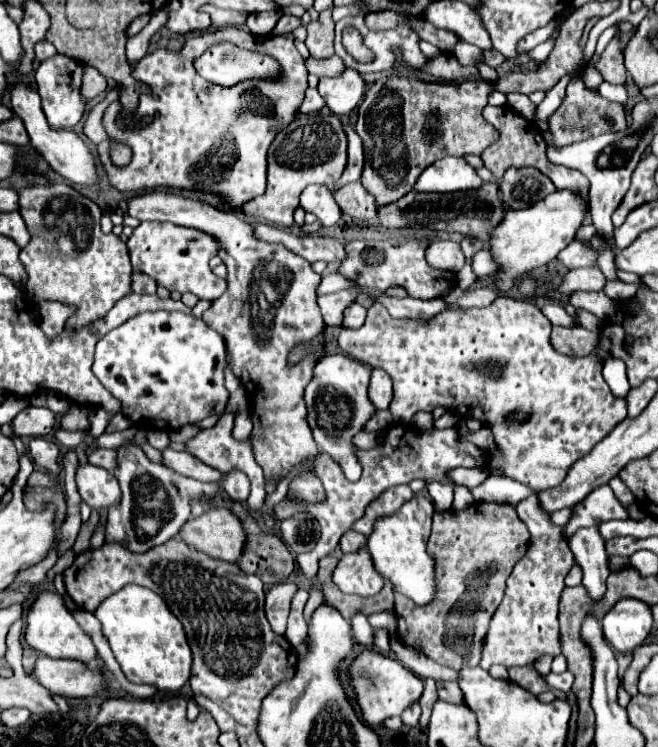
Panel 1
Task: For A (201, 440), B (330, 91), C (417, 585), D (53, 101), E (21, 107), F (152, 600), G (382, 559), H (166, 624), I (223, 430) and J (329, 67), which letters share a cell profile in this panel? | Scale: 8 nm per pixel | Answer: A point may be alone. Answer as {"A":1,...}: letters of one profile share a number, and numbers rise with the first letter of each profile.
{"A":1,"B":2,"C":3,"D":4,"E":5,"F":6,"G":3,"H":6,"I":1,"J":7}

